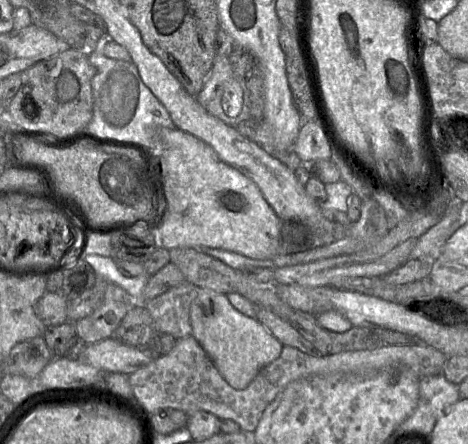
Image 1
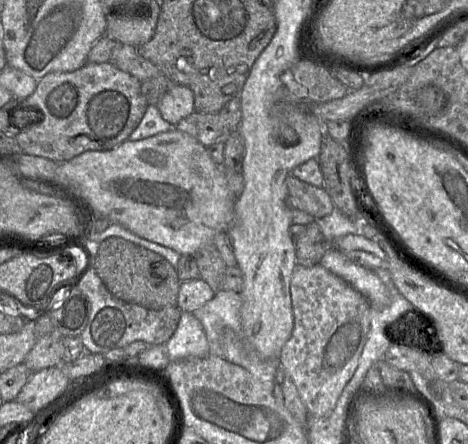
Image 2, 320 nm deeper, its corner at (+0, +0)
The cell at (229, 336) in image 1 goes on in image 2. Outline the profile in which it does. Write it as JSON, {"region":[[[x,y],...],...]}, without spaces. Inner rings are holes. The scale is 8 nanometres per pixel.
{"region":[[[175,127],[167,132],[159,133],[142,140],[126,140],[111,150],[83,152],[71,160],[59,162],[54,178],[40,178],[34,180],[65,193],[82,210],[87,219],[86,224],[94,224],[98,219],[107,220],[110,223],[123,226],[141,238],[170,248],[181,255],[195,255],[203,246],[214,245],[214,239],[219,233],[228,233],[230,222],[234,215],[234,201],[228,189],[225,172],[222,166],[218,166],[214,163],[207,148],[194,137],[177,130]]]}

